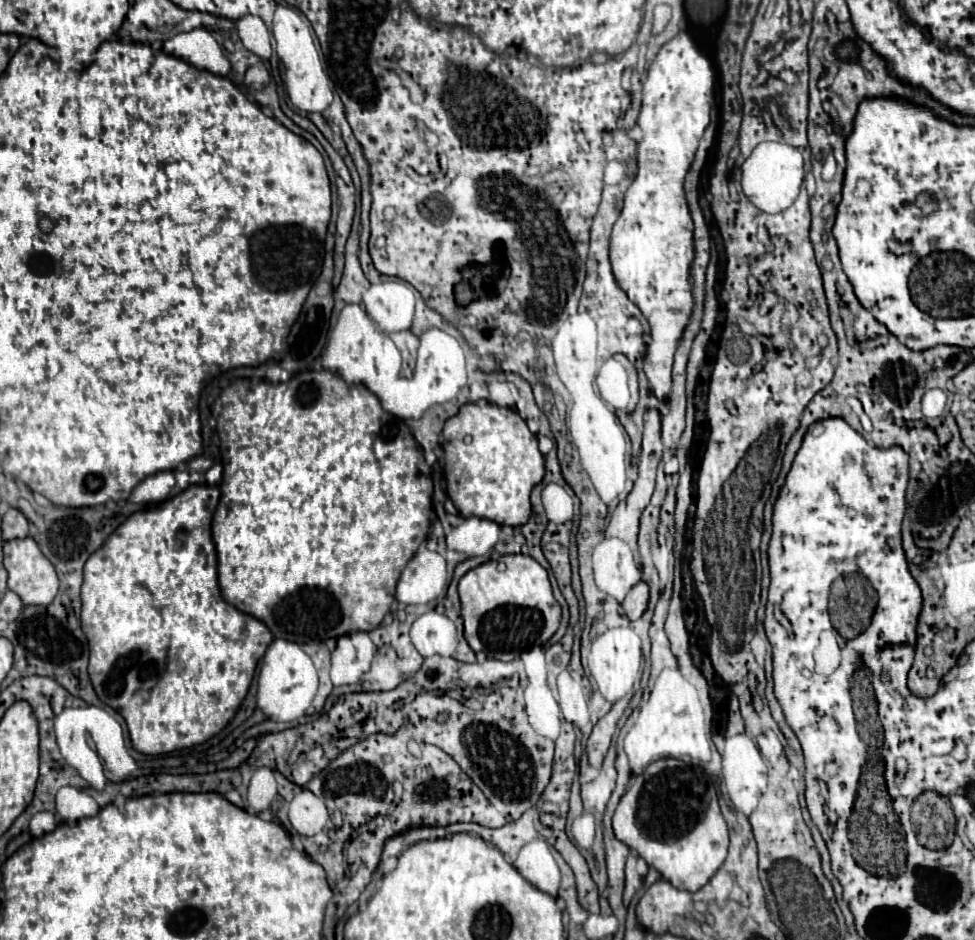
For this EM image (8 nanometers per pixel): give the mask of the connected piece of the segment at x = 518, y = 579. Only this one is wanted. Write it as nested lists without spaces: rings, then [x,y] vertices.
[[[502,555],[500,559],[492,559],[468,571],[458,583],[458,595],[462,601],[464,637],[468,645],[476,653],[484,651],[488,657],[494,657],[500,661],[518,659],[524,651],[544,645],[560,625],[560,605],[552,595],[548,573],[546,569],[542,569],[538,561],[534,561],[528,555]]]

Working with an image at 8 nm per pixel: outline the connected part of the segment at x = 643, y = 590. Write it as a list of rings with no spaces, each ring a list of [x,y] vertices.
[[[640,581],[624,597],[622,609],[626,611],[626,617],[634,621],[646,611],[646,607],[648,607],[648,585],[644,581]]]

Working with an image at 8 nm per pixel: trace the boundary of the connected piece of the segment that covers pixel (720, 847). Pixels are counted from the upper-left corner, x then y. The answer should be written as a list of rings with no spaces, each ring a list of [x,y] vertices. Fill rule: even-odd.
[[[658,759],[650,763],[620,799],[612,817],[612,825],[616,837],[630,849],[638,851],[638,855],[650,867],[658,869],[660,875],[676,889],[698,891],[720,869],[728,853],[728,827],[720,813],[712,779],[698,765],[688,765],[678,759]]]

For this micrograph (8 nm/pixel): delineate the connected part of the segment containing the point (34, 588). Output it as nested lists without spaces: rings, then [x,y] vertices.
[[[32,537],[12,539],[4,543],[4,567],[8,571],[8,589],[14,591],[24,605],[48,605],[58,593],[58,575],[54,565],[44,557]]]

